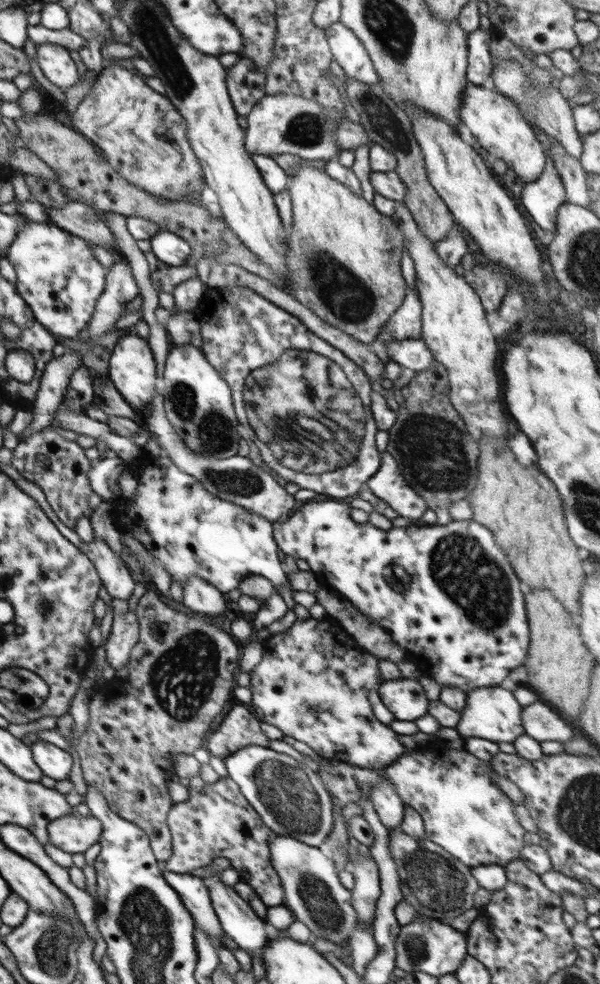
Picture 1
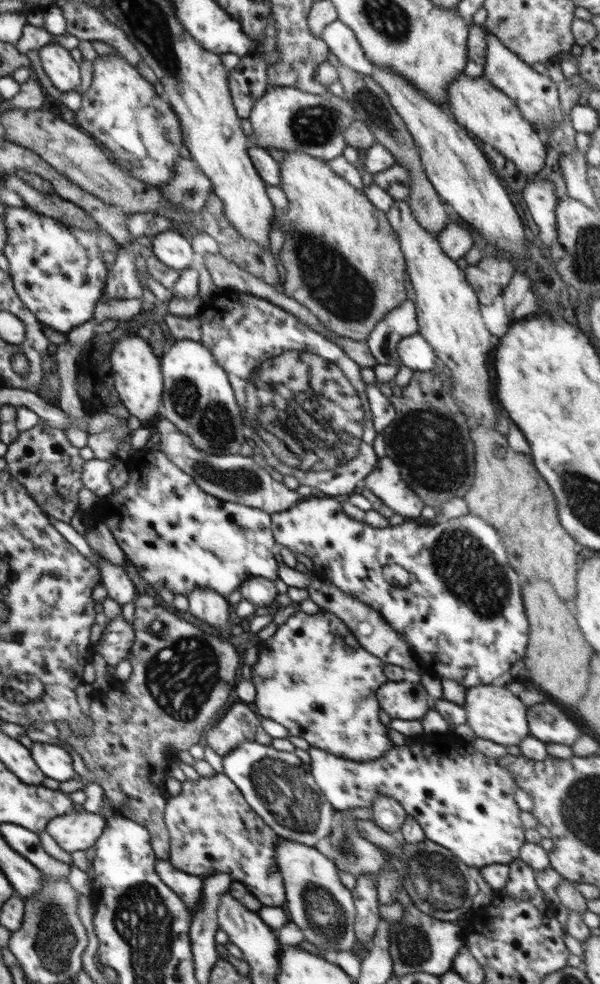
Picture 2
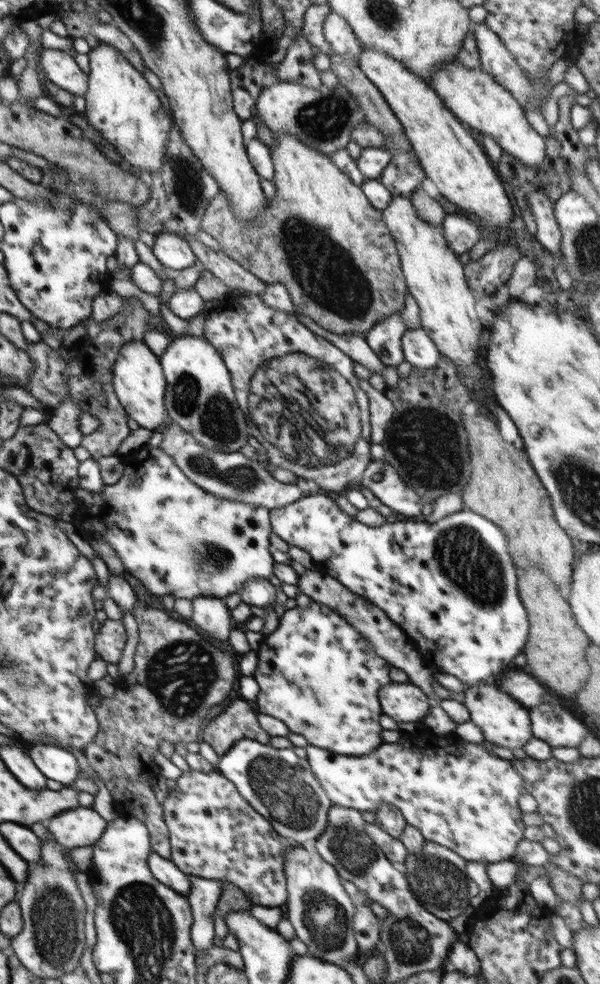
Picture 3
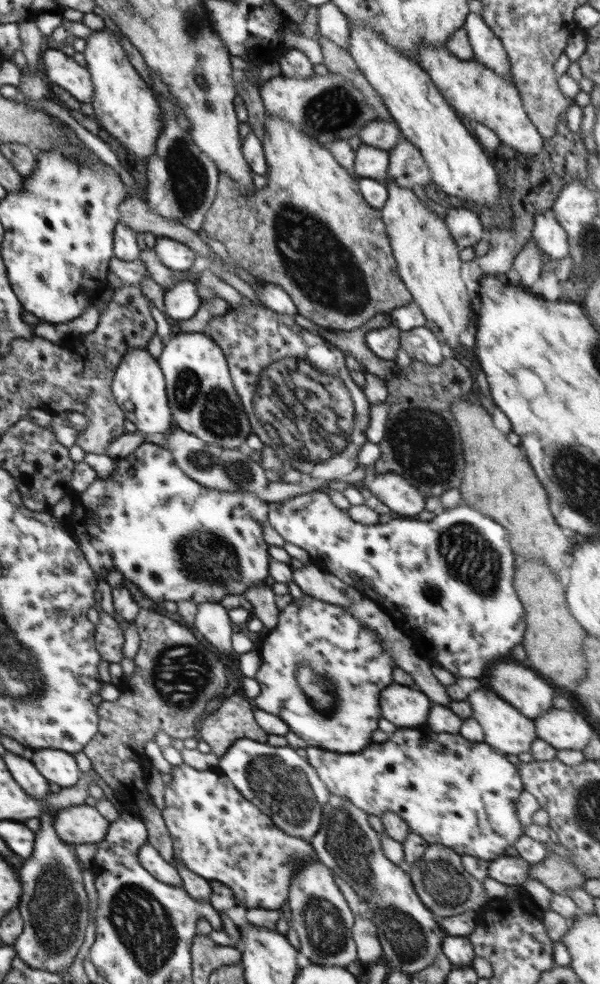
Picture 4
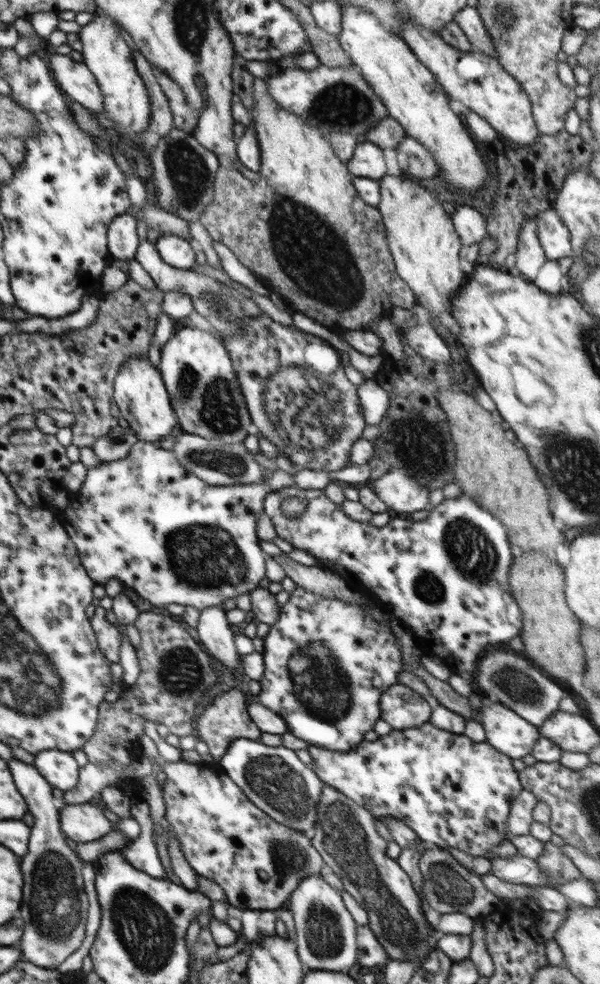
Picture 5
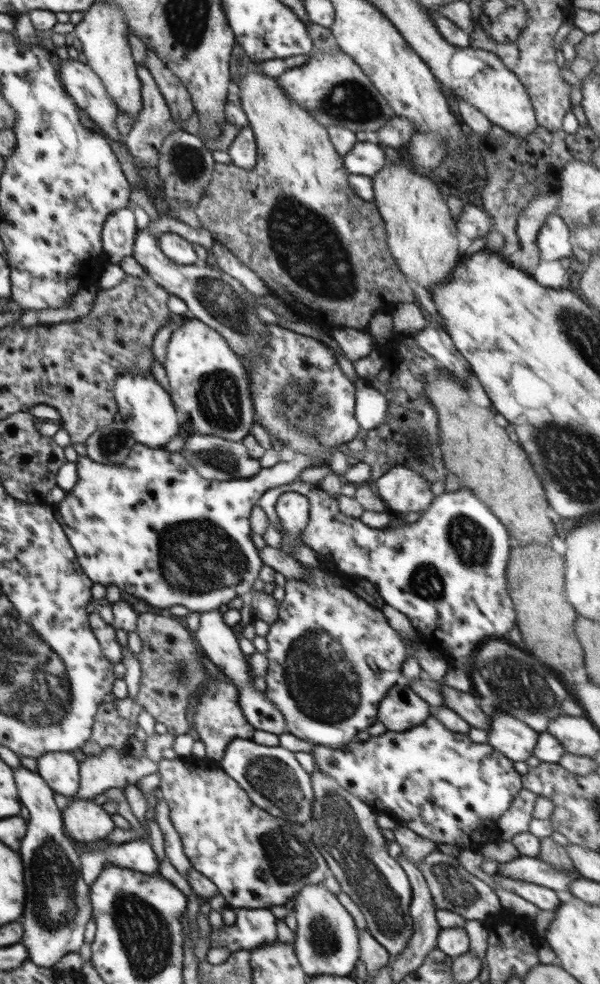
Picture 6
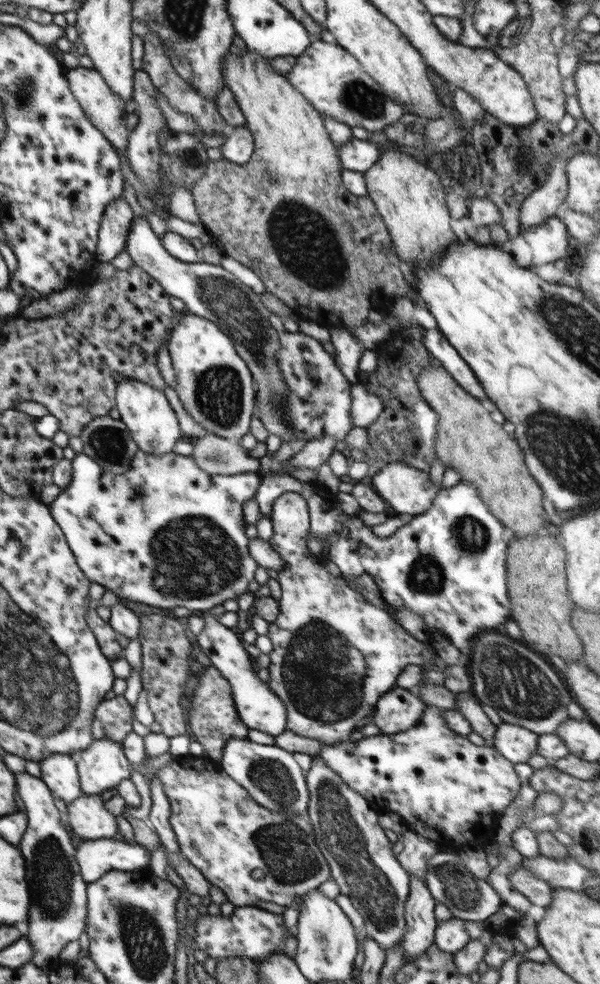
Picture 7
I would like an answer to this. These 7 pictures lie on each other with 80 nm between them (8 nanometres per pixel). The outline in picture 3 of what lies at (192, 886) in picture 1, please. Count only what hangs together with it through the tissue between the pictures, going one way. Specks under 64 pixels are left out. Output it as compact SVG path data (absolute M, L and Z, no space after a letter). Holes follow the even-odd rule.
M152 850L147 861L152 874L162 884L188 898L191 882L187 874L184 874L170 859L162 858Z

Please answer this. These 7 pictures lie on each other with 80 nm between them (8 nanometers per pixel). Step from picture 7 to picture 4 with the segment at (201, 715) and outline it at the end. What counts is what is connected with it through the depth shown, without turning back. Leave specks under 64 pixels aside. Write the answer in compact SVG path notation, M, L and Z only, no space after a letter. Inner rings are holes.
M236 692L230 698L222 701L222 705L210 713L200 726L200 738L210 745L211 752L221 757L234 744L235 740L246 737L250 740L266 744L268 742L268 733L258 726L255 721L252 704L240 692Z

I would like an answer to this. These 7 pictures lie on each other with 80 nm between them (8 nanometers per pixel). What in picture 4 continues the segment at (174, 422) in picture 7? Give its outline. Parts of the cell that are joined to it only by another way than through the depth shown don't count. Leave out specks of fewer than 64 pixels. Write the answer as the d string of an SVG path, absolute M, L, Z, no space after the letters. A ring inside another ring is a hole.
M146 349L129 350L116 366L111 389L118 406L125 412L125 418L144 434L168 433L174 426L173 416L165 389L165 376L158 361Z

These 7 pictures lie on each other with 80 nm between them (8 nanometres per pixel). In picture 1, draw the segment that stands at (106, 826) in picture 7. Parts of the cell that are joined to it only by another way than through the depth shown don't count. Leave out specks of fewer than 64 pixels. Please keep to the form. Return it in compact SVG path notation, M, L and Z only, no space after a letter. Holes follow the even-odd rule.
M66 815L48 824L49 841L68 854L84 853L99 842L102 823L96 817Z

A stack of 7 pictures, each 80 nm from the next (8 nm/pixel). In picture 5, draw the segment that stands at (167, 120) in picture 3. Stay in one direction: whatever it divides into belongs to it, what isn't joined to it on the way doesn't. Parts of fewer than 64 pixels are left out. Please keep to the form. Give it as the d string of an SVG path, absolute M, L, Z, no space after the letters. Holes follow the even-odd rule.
M95 13L95 15L88 25L81 27L78 34L83 44L81 51L84 57L83 64L88 66L98 82L107 117L118 127L122 127L124 133L122 138L132 140L132 137L144 133L150 125L150 113L152 113L150 98L148 98L146 86L135 68L131 48L118 32L119 24L107 14Z

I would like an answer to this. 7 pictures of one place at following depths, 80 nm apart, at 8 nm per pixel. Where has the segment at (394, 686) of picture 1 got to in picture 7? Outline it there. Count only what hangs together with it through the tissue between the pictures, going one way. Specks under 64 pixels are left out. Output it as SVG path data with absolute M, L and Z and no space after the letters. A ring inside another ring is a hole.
M395 688L382 696L376 704L376 718L373 723L382 733L404 732L414 726L424 712L424 702L416 698L416 694L410 694L411 690Z

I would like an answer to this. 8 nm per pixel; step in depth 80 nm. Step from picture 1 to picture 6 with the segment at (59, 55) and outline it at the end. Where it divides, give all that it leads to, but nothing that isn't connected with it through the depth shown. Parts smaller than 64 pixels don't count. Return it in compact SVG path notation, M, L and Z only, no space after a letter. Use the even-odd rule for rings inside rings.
M72 59L62 60L60 81L78 109L84 110L110 140L125 142L114 121L120 111L108 97L100 77L87 64Z

